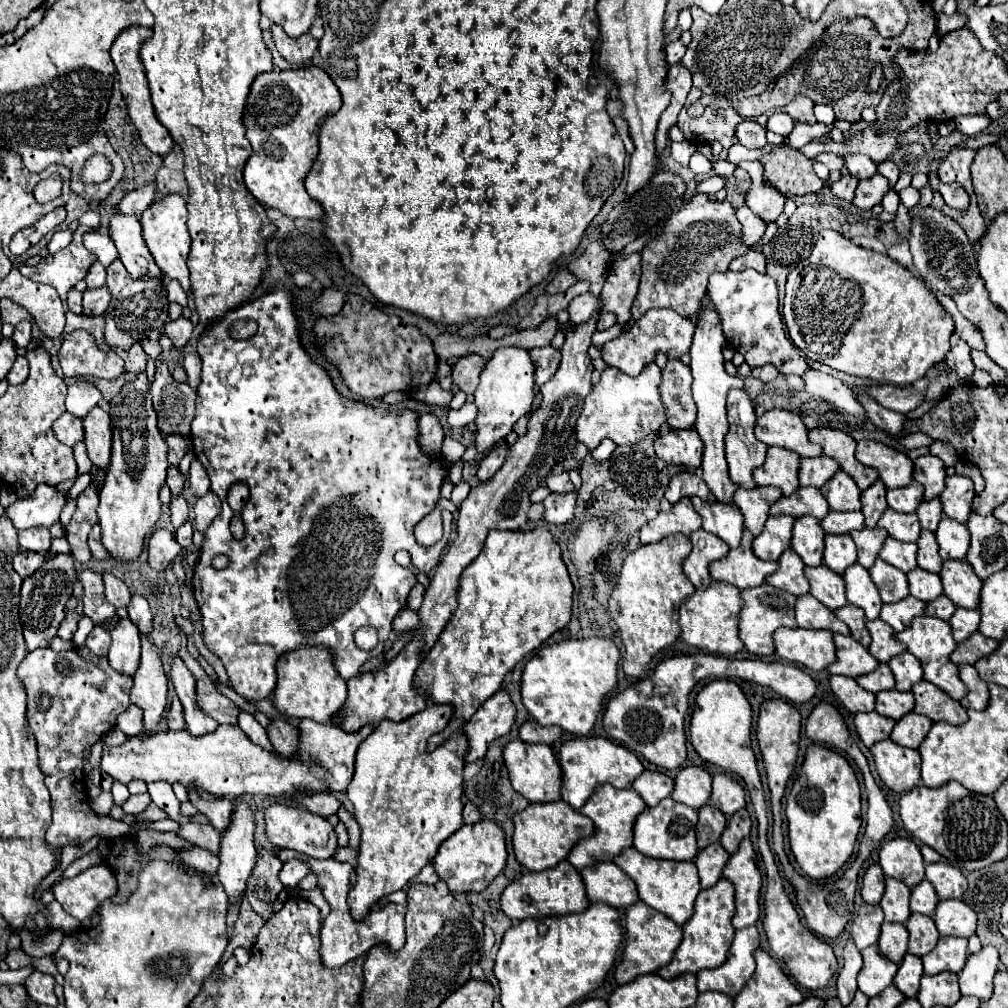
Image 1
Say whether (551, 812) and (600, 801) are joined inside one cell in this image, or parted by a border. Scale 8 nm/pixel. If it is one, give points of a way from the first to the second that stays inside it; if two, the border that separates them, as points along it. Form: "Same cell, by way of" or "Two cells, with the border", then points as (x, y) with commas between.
Two cells, with the border (567, 860), (571, 855), (572, 849), (581, 840), (592, 836), (594, 830), (592, 819), (582, 815), (580, 810)

